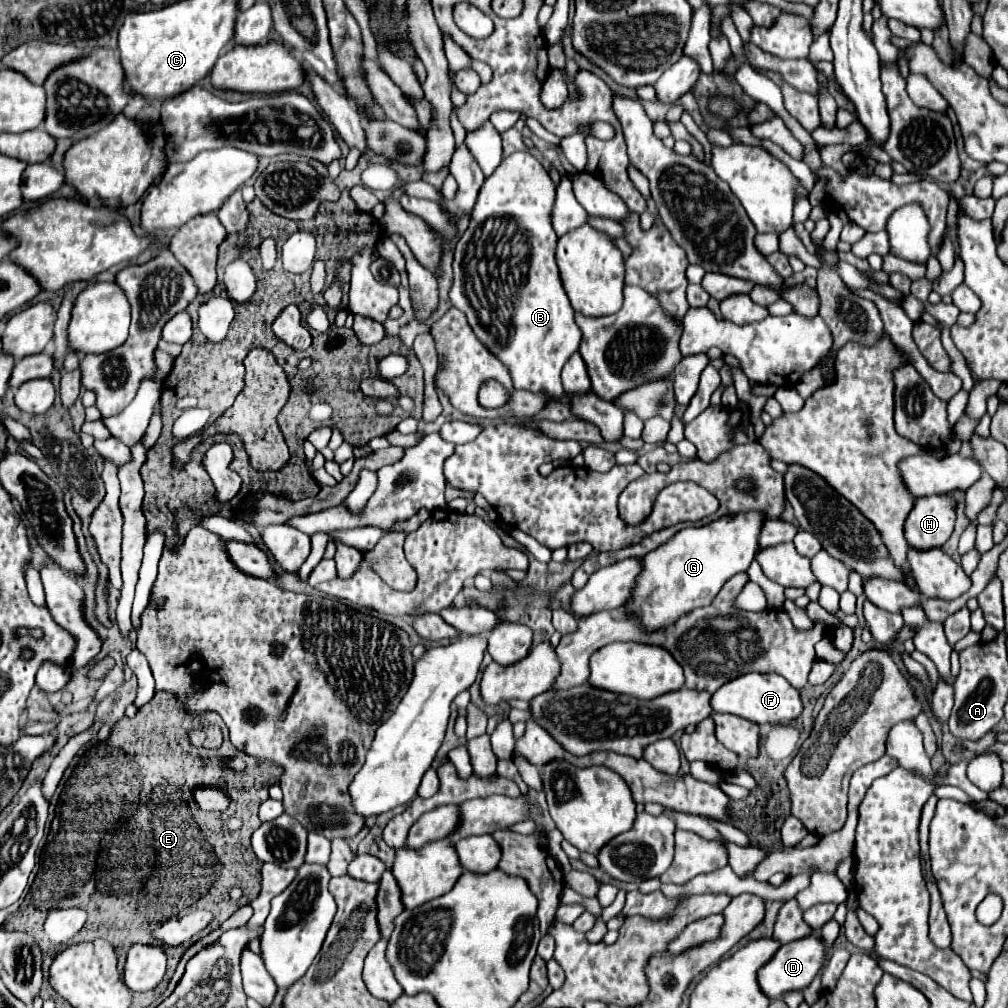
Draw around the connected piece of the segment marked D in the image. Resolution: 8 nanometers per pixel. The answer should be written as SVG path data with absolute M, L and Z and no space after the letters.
M812 933L806 939L782 945L778 949L778 953L764 967L760 967L758 983L760 983L762 993L768 999L778 999L778 997L782 997L782 993L800 991L806 985L810 985L810 981L814 979L814 975L818 973L820 967L822 967L822 941L818 941L818 935Z

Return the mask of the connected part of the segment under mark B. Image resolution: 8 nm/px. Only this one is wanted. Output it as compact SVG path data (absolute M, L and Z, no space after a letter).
M516 151L504 157L498 169L486 177L478 193L476 211L470 215L470 225L456 243L452 263L454 277L448 293L452 305L466 315L472 331L484 343L484 347L506 365L514 387L544 393L550 397L550 401L564 397L560 371L580 347L580 329L574 323L574 309L562 287L554 261L554 247L558 241L558 235L550 225L554 193L554 181L534 155L528 151Z

